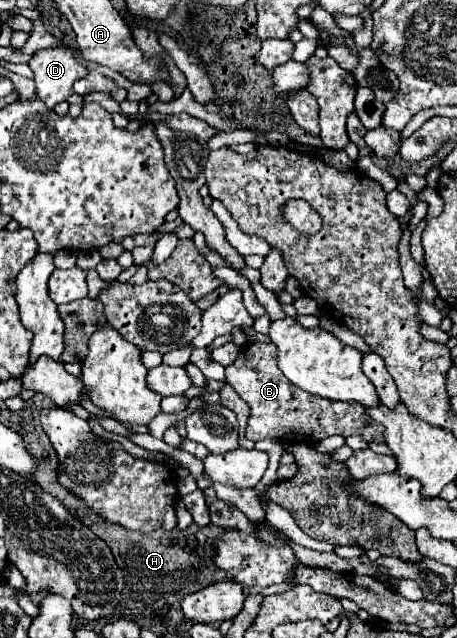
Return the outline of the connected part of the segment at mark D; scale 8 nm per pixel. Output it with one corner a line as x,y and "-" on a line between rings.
68,46
38,50
28,66
34,72
36,96
50,106
50,110
74,94
72,84
88,74
88,70
74,58
74,50

